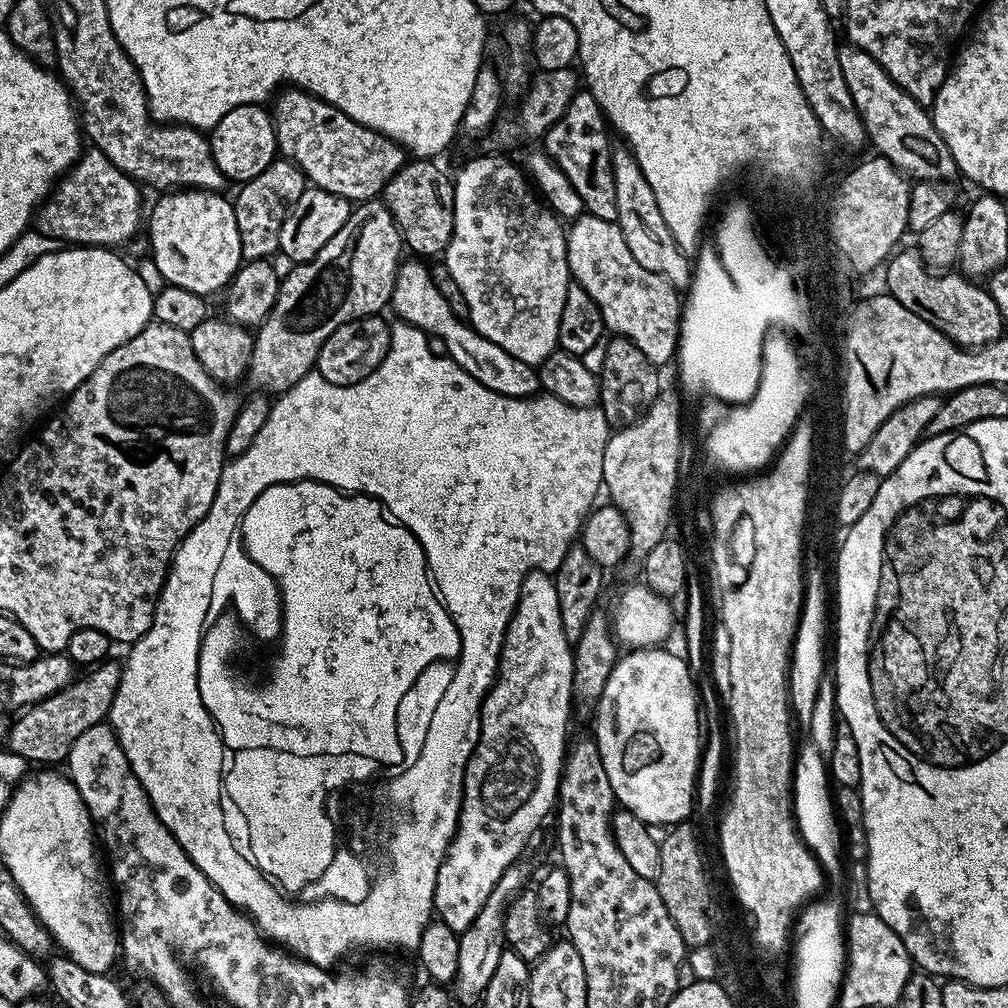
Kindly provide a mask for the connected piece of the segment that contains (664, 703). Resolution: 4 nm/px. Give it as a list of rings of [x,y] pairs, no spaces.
[[[657,646],[625,651],[617,659],[610,678],[606,678],[606,690],[602,690],[602,698],[594,705],[594,739],[600,751],[602,766],[606,766],[606,775],[610,778],[617,805],[634,813],[649,826],[675,826],[689,819],[702,755],[700,706],[696,687],[690,678],[688,661],[683,655],[675,656],[666,649]]]

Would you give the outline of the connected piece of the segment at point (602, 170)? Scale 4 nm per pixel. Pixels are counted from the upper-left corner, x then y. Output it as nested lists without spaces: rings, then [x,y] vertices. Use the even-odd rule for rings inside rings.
[[[586,90],[576,93],[574,102],[566,106],[566,114],[550,126],[550,130],[542,137],[543,151],[570,178],[570,186],[578,190],[578,198],[582,198],[584,212],[603,220],[618,218],[618,201],[614,188],[614,170],[612,169],[613,141],[608,141],[610,125],[604,111],[598,106],[594,94]]]

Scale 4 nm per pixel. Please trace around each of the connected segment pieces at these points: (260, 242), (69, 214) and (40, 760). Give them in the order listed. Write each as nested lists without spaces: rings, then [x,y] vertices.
[[[283,158],[273,160],[270,166],[266,166],[266,170],[262,170],[262,174],[258,174],[258,178],[250,178],[239,185],[240,193],[234,196],[234,218],[238,222],[245,261],[266,260],[280,252],[282,222],[286,222],[294,202],[302,198],[305,187],[304,171]]]
[[[89,147],[80,159],[68,169],[66,175],[53,188],[52,195],[40,205],[35,217],[34,228],[39,235],[52,240],[64,240],[69,245],[76,246],[116,246],[124,244],[136,236],[136,231],[141,231],[142,216],[140,220],[140,191],[141,185],[131,180],[102,150]]]
[[[105,662],[97,664],[84,677],[75,679],[61,692],[39,700],[32,707],[25,707],[17,720],[11,721],[6,741],[7,751],[18,754],[23,760],[36,766],[60,766],[67,761],[74,742],[90,726],[98,726],[108,720],[114,706],[114,694],[118,694],[120,674],[119,663]]]

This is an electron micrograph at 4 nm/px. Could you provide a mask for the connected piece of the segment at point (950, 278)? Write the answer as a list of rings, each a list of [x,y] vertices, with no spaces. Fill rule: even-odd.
[[[897,251],[887,261],[883,269],[884,280],[888,283],[887,295],[902,302],[906,310],[918,314],[922,322],[930,322],[930,326],[942,330],[944,336],[948,336],[961,348],[981,348],[1005,335],[1006,321],[987,287],[980,285],[979,288],[975,279],[956,270],[930,270],[919,251],[911,251]]]

